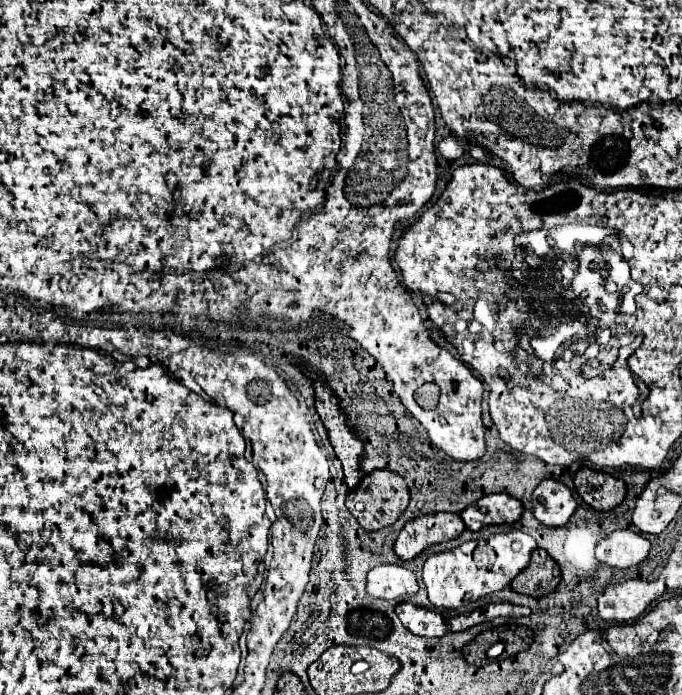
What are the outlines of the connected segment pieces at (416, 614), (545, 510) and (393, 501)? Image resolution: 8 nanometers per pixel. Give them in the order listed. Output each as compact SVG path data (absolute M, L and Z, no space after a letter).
M400 603L396 607L396 615L404 623L404 627L410 629L414 635L442 637L450 631L440 613L428 611L424 607L418 607L418 605L412 605L412 603Z
M544 479L532 495L532 513L534 517L550 527L562 527L568 523L578 503L572 497L572 491L554 479Z
M380 469L380 471L368 473L360 481L360 487L356 491L348 493L346 507L354 515L354 519L360 523L362 529L378 531L378 529L384 529L384 527L392 525L406 511L408 501L410 501L410 489L404 481L404 477L400 477L400 475L396 475L388 469Z

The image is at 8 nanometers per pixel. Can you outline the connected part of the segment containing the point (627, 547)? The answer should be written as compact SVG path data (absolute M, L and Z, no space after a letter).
M614 531L596 547L596 559L618 569L628 569L648 557L650 541L632 531Z

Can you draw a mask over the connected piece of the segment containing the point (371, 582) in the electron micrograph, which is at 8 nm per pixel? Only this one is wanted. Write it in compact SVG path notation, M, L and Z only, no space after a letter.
M378 565L368 573L366 589L378 599L400 599L414 595L420 587L410 569L402 565Z

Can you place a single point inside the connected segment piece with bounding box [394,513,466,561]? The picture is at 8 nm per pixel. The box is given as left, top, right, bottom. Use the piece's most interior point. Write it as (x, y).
(419, 534)

